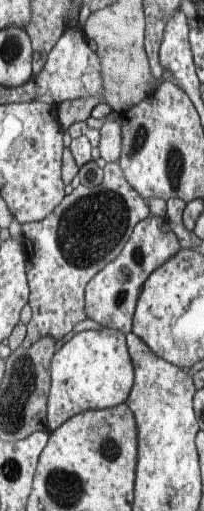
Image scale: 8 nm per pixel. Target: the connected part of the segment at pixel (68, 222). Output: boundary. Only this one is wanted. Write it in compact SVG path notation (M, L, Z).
M107 162L104 167L104 178L96 188L79 185L72 193L66 195L62 203L51 212L50 216L37 222L22 225L23 239L27 245L27 269L30 278L30 300L32 316L26 325L26 336L22 347L27 349L43 337L52 337L59 341L73 331L73 327L87 319L83 291L111 261L117 259L122 249L129 243L135 225L150 216L150 204L126 179L118 162Z

